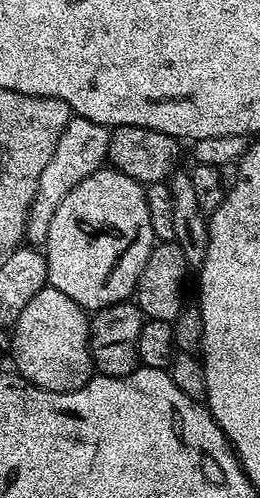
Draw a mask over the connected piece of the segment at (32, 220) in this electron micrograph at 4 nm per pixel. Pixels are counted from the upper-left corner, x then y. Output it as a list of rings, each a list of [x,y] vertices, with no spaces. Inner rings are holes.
[[[73,116],[68,121],[66,129],[62,131],[62,136],[58,145],[54,149],[54,154],[46,163],[45,170],[42,171],[41,178],[38,179],[38,188],[34,193],[34,201],[31,203],[30,211],[27,215],[27,231],[25,240],[34,247],[43,246],[49,237],[50,222],[54,219],[54,211],[58,209],[59,203],[66,199],[70,193],[84,178],[88,178],[94,171],[100,169],[107,160],[109,151],[109,139],[111,132],[109,128],[85,117]]]

